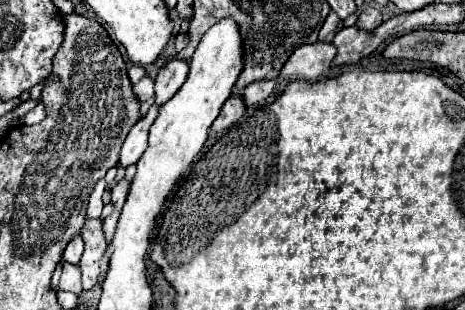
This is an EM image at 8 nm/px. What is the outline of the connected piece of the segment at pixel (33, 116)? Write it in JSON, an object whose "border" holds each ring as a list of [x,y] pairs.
{"border":[[[39,101],[37,107],[35,107],[33,111],[29,111],[27,115],[21,117],[21,123],[25,123],[25,125],[33,125],[33,123],[39,123],[43,117],[45,117],[45,107],[43,107],[43,103]]]}

